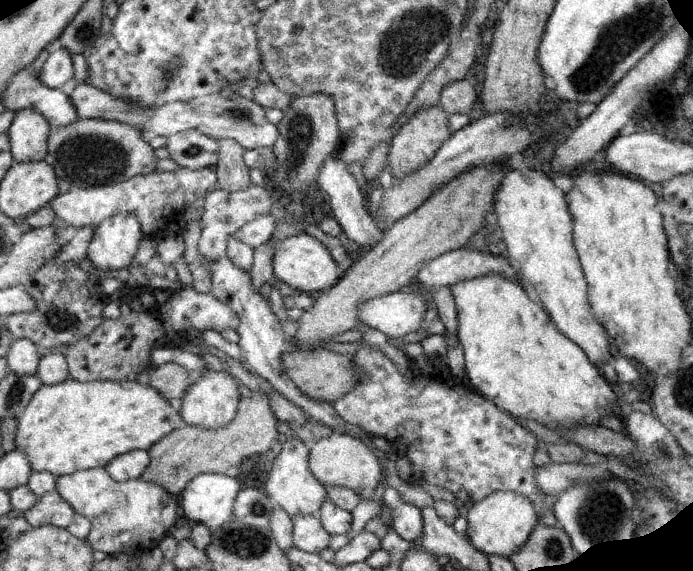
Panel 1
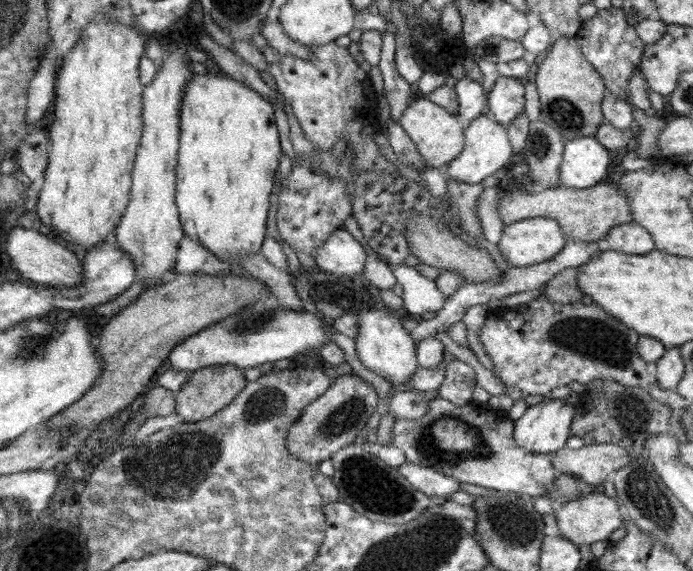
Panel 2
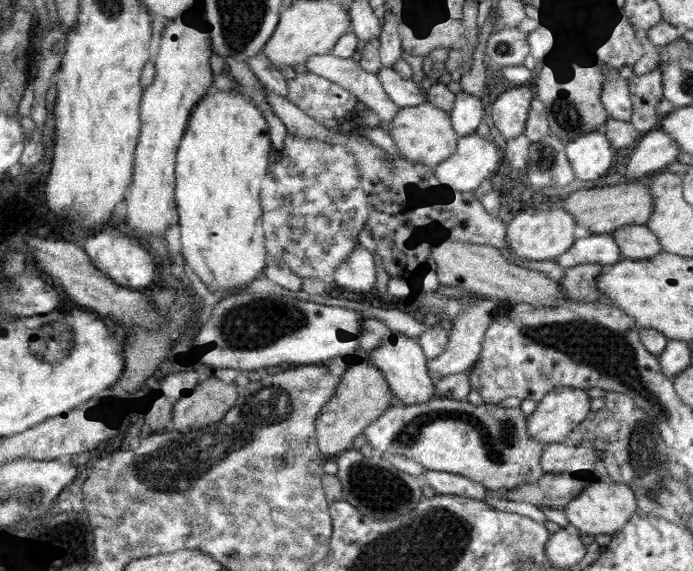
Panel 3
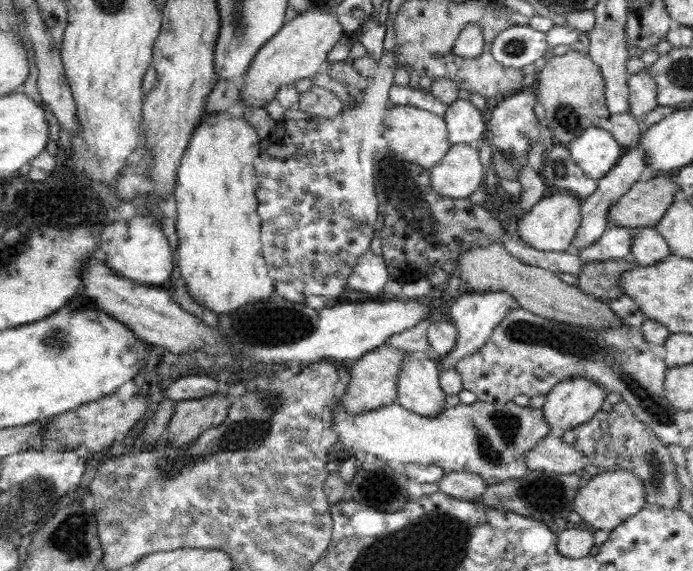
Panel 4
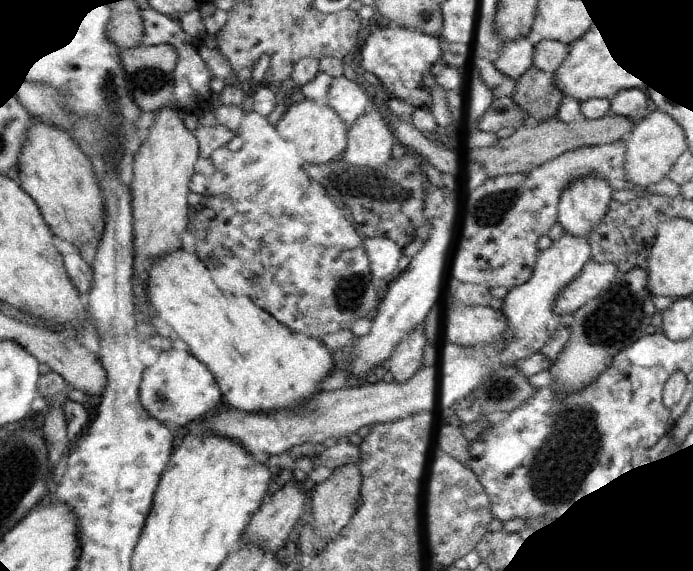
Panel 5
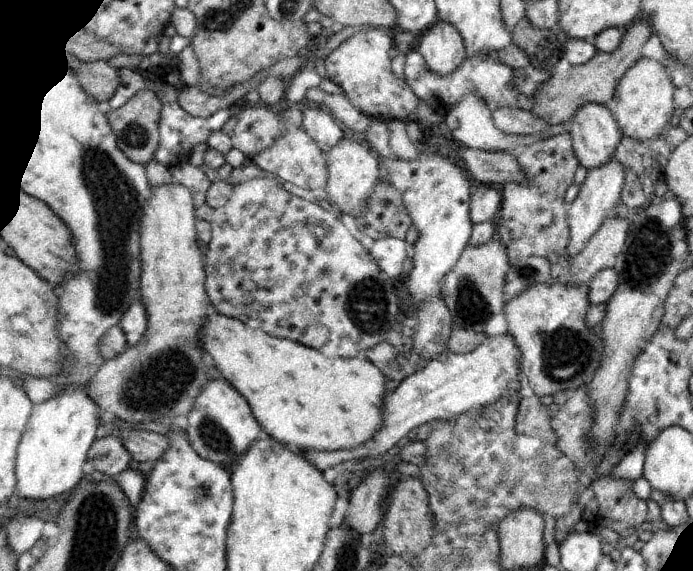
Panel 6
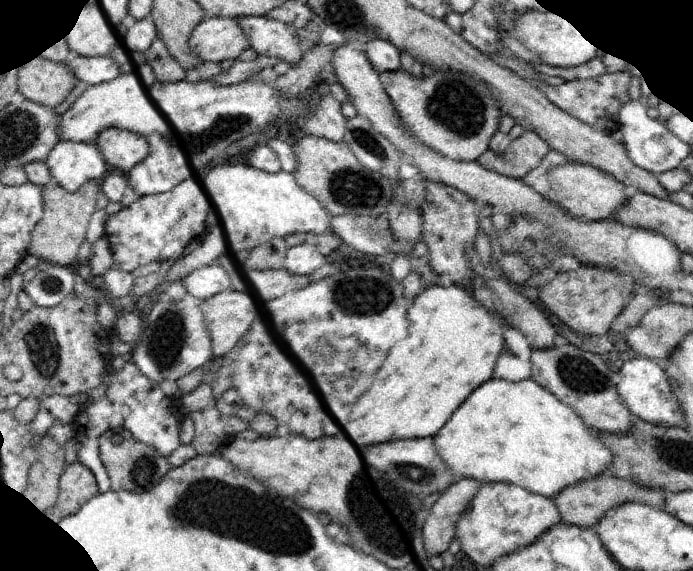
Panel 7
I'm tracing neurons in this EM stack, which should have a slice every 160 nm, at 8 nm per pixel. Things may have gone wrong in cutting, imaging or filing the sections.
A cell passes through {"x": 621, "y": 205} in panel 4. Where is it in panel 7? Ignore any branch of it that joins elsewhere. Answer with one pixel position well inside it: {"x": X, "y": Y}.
{"x": 43, "y": 81}

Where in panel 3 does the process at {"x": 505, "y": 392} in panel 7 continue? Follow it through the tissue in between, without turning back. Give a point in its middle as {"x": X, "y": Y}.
{"x": 21, "y": 371}

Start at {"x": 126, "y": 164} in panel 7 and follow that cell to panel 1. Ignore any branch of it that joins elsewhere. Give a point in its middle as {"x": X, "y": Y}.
{"x": 210, "y": 402}

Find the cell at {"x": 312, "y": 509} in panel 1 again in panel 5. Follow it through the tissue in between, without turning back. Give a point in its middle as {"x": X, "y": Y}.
{"x": 371, "y": 139}

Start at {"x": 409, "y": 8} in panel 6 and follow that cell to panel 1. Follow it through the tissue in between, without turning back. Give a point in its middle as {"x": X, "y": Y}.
{"x": 211, "y": 496}

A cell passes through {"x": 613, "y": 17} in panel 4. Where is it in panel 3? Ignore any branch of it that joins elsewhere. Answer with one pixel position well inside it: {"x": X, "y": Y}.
{"x": 618, "y": 106}

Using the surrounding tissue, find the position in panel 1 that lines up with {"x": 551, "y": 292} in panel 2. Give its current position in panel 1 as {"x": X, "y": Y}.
{"x": 165, "y": 380}

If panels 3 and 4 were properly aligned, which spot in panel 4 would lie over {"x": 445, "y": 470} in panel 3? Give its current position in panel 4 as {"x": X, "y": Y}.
{"x": 445, "y": 470}

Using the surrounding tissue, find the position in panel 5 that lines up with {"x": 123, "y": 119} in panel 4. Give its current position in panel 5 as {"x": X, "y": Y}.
{"x": 75, "y": 308}

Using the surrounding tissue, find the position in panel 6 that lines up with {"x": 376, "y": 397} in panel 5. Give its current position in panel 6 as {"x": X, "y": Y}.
{"x": 410, "y": 397}

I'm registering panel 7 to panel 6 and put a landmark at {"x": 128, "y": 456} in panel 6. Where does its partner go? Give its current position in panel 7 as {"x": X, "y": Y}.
{"x": 433, "y": 570}

